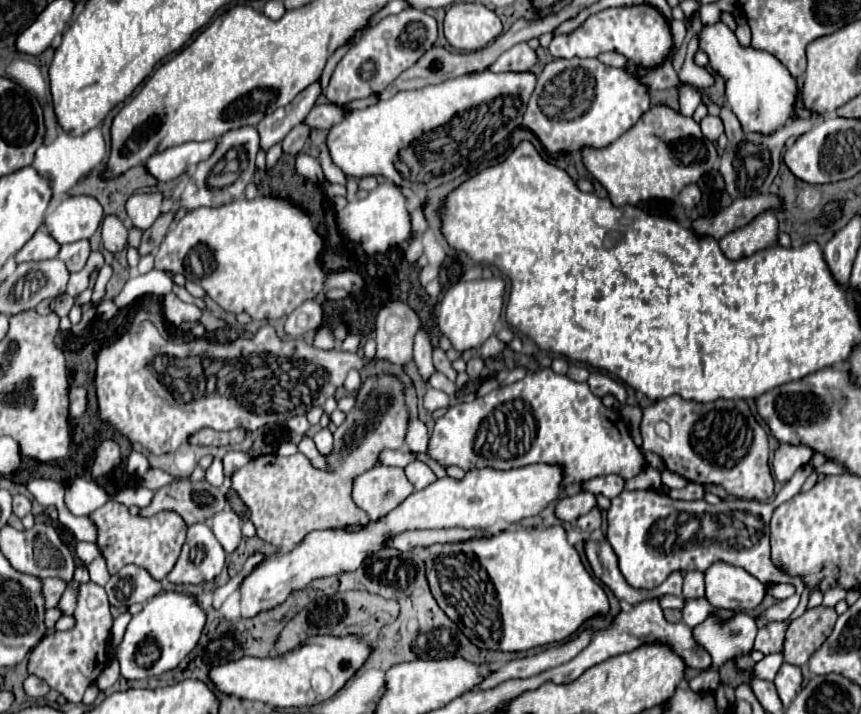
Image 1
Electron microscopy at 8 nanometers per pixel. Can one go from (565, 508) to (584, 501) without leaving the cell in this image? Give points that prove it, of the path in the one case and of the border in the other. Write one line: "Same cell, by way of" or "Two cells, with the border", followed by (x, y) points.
Same cell, by way of (576, 510)

